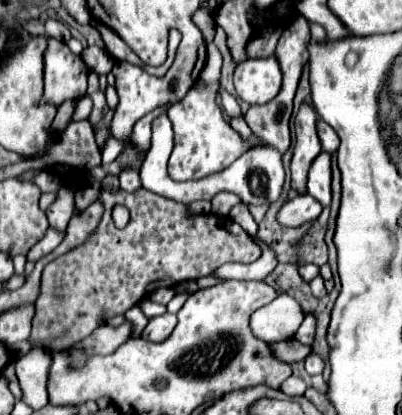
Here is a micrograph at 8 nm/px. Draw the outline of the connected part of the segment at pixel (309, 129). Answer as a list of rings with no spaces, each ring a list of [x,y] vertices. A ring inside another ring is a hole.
[[[302,104],[296,120],[296,144],[294,144],[294,156],[290,162],[292,170],[292,190],[298,194],[306,194],[306,180],[308,180],[308,170],[314,158],[322,152],[320,140],[316,136],[316,112],[312,106]]]

